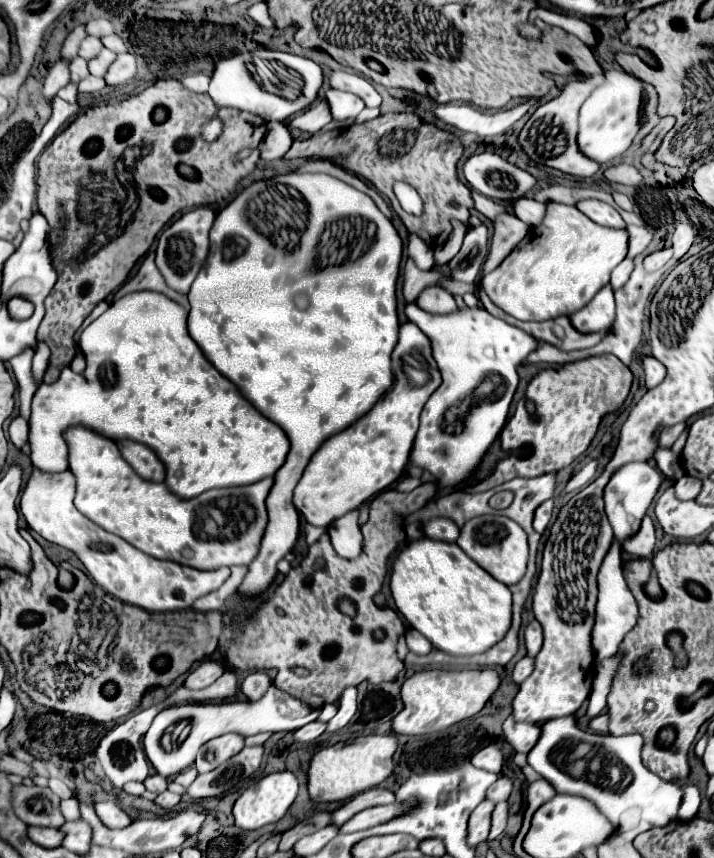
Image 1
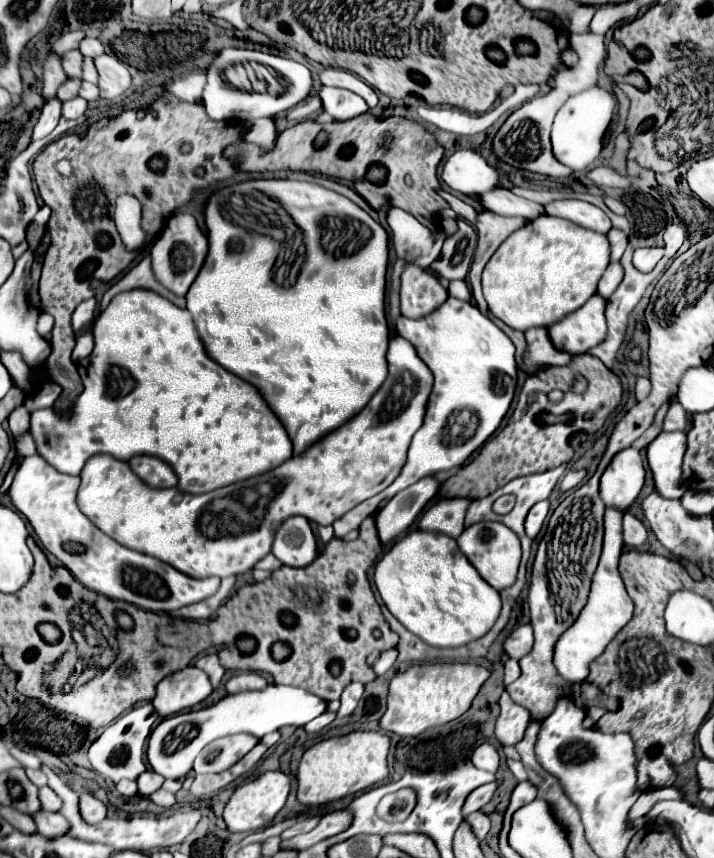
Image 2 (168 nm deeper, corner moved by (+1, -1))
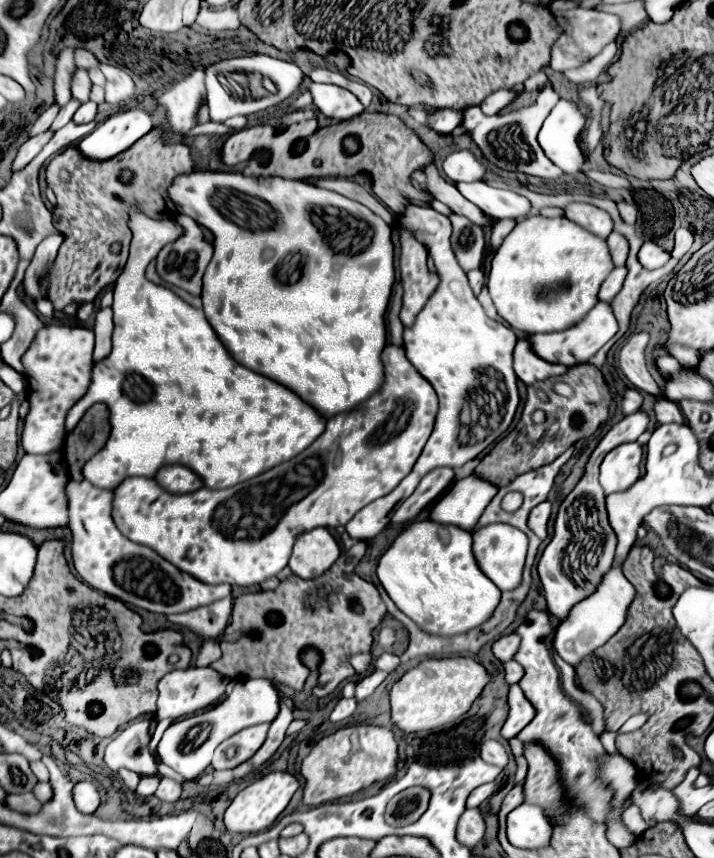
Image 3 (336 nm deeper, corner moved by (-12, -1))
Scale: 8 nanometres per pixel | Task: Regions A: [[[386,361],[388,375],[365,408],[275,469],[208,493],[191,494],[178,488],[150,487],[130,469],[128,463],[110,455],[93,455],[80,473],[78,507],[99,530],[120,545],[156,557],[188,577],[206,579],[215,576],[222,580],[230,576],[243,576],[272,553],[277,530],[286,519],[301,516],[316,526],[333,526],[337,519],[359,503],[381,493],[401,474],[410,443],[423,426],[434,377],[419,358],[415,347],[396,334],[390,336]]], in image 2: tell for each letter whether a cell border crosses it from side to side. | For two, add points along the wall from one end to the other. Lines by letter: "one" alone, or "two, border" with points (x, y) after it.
A: one

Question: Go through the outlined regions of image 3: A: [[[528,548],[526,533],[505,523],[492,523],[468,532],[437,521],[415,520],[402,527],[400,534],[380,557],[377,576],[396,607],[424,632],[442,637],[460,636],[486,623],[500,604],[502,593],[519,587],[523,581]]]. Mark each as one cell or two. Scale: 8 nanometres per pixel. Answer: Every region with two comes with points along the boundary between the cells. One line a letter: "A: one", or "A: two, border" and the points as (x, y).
A: two, border (471, 532), (472, 554), (477, 565), (502, 592)

